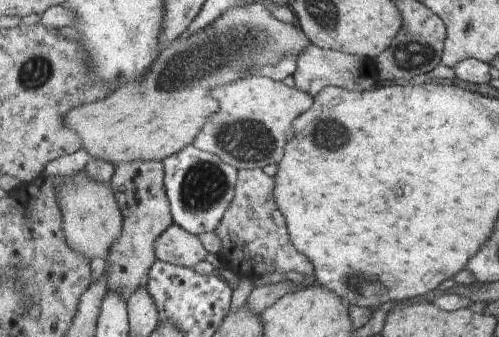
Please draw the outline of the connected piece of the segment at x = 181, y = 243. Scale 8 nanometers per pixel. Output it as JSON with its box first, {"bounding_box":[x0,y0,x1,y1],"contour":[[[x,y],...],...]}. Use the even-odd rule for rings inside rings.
{"bounding_box":[156,224,208,267],"contour":[[[173,224],[156,241],[158,260],[174,263],[174,265],[196,267],[198,263],[205,261],[206,255],[208,251],[202,245],[202,241],[177,224]]]}

